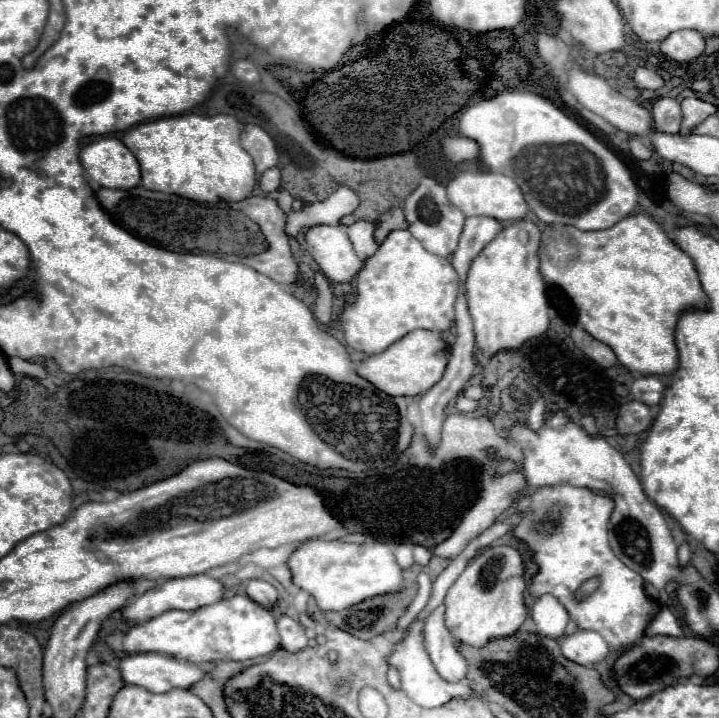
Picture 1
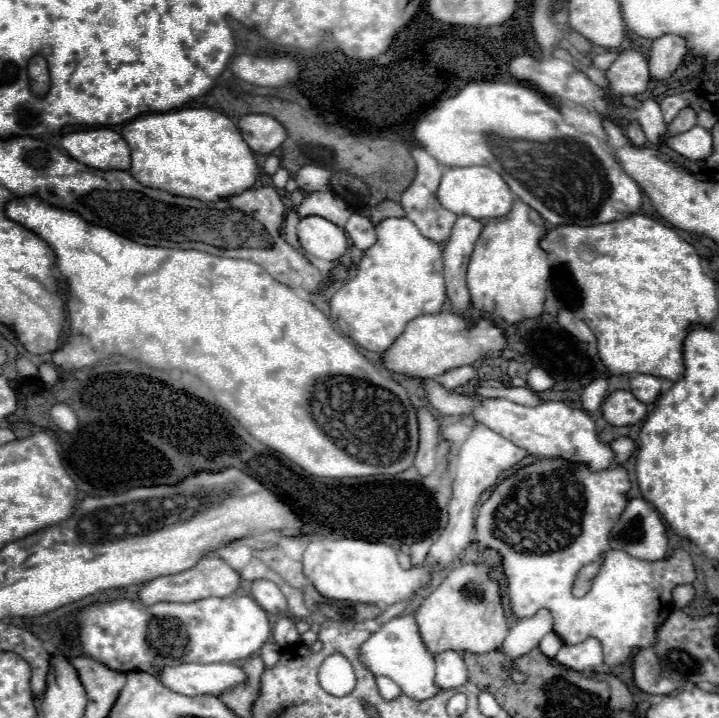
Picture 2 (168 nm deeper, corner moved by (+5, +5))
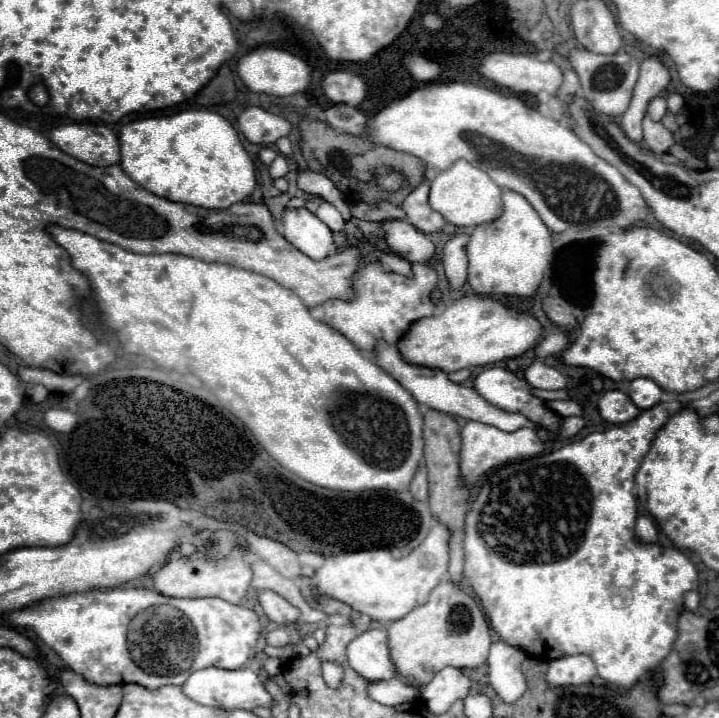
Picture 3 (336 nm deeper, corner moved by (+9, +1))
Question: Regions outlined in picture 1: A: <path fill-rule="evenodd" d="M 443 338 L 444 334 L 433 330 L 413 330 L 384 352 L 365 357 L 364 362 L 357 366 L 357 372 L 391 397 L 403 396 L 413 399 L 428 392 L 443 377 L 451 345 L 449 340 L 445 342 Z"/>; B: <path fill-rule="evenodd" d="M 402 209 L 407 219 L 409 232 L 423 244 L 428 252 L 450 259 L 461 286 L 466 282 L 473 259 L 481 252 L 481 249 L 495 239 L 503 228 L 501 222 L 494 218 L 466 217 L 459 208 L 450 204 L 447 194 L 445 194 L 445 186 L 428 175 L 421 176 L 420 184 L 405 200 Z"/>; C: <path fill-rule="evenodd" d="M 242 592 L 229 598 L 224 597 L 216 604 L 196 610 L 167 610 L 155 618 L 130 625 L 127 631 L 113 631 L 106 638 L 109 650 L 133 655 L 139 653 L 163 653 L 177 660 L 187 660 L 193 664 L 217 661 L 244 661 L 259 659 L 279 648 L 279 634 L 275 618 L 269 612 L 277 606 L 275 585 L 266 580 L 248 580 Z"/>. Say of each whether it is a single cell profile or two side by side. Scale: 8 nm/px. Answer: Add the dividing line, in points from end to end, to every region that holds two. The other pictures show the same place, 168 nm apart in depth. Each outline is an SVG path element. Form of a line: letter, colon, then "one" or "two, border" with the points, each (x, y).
A: one
B: two, border (466, 217), (458, 235), (456, 247), (450, 258)
C: two, border (242, 593), (248, 594), (268, 610)

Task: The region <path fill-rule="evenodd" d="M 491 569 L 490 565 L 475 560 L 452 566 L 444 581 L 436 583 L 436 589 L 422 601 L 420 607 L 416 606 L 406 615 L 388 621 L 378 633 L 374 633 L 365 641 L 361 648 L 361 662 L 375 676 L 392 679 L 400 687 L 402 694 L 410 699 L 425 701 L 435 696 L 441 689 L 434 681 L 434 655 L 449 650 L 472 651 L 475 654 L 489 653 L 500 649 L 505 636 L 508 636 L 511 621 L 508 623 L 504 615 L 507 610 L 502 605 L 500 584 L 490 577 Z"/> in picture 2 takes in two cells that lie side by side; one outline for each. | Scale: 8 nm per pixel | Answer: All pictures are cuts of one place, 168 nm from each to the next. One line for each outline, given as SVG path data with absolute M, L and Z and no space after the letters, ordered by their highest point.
M475 560L452 566L444 581L436 583L436 589L422 605L414 607L422 642L430 653L455 650L484 654L504 644L511 621L508 623L504 615L507 610L502 605L500 584L490 577L491 569L490 565Z
M414 608L406 615L388 621L378 633L365 641L361 648L361 662L375 676L392 679L402 694L415 701L425 701L441 691L434 681L434 655L422 642Z

